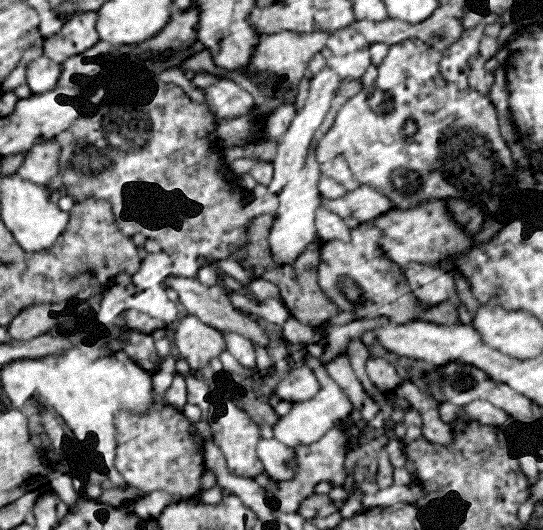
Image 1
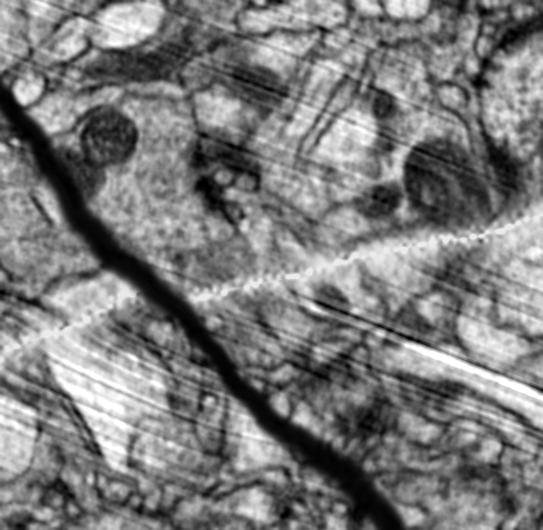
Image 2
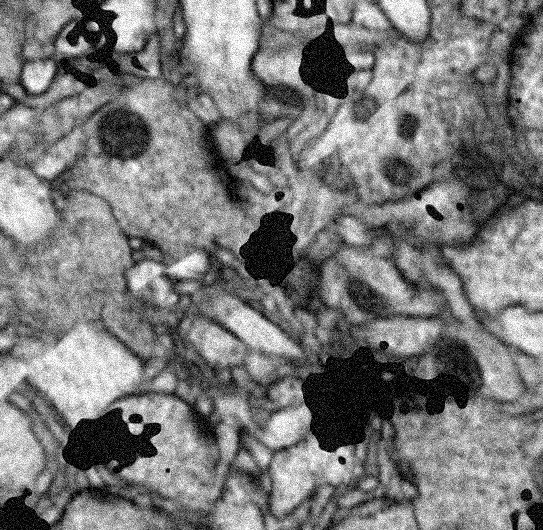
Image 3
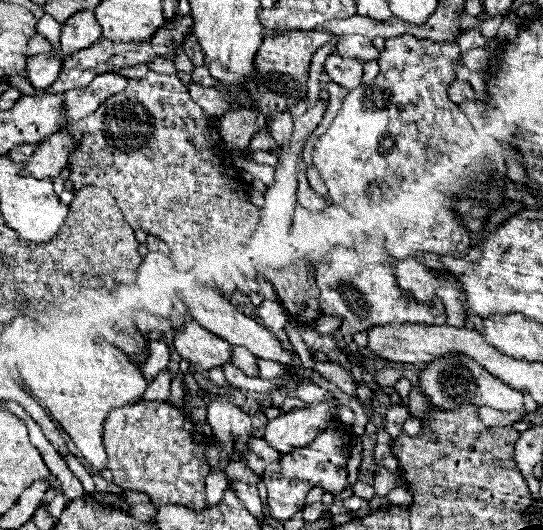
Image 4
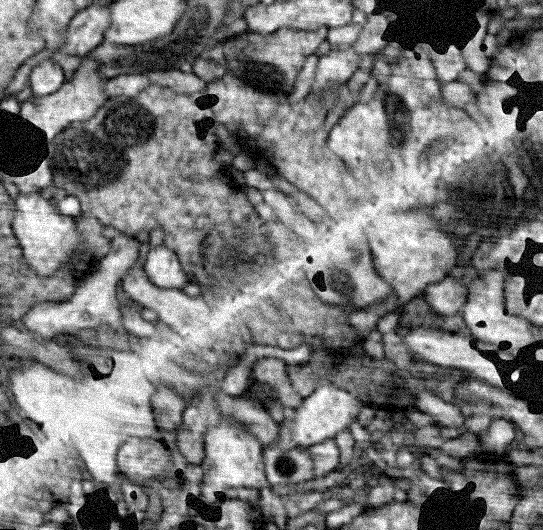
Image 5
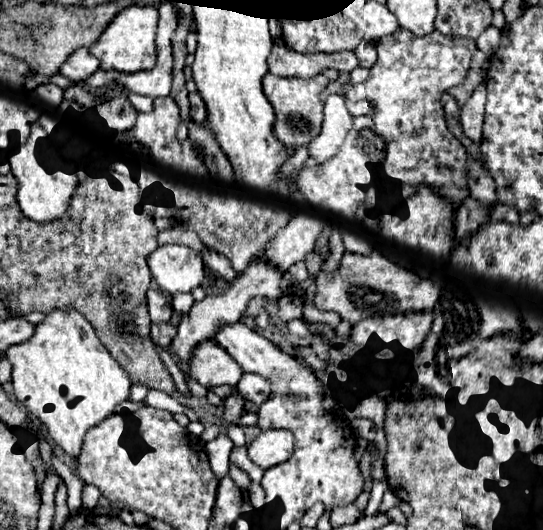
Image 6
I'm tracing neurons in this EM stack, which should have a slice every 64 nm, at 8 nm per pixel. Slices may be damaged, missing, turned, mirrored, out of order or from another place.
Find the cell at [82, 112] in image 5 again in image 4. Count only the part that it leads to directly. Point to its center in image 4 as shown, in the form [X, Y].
[34, 118]

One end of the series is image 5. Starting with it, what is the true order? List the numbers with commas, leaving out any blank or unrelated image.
5, 2, 1, 4, 3, 6

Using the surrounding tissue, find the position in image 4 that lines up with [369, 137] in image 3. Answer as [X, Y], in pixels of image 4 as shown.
[345, 155]

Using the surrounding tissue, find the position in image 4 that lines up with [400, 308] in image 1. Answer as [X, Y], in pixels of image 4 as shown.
[399, 311]

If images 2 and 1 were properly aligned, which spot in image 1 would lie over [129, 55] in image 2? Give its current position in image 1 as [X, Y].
[140, 49]

